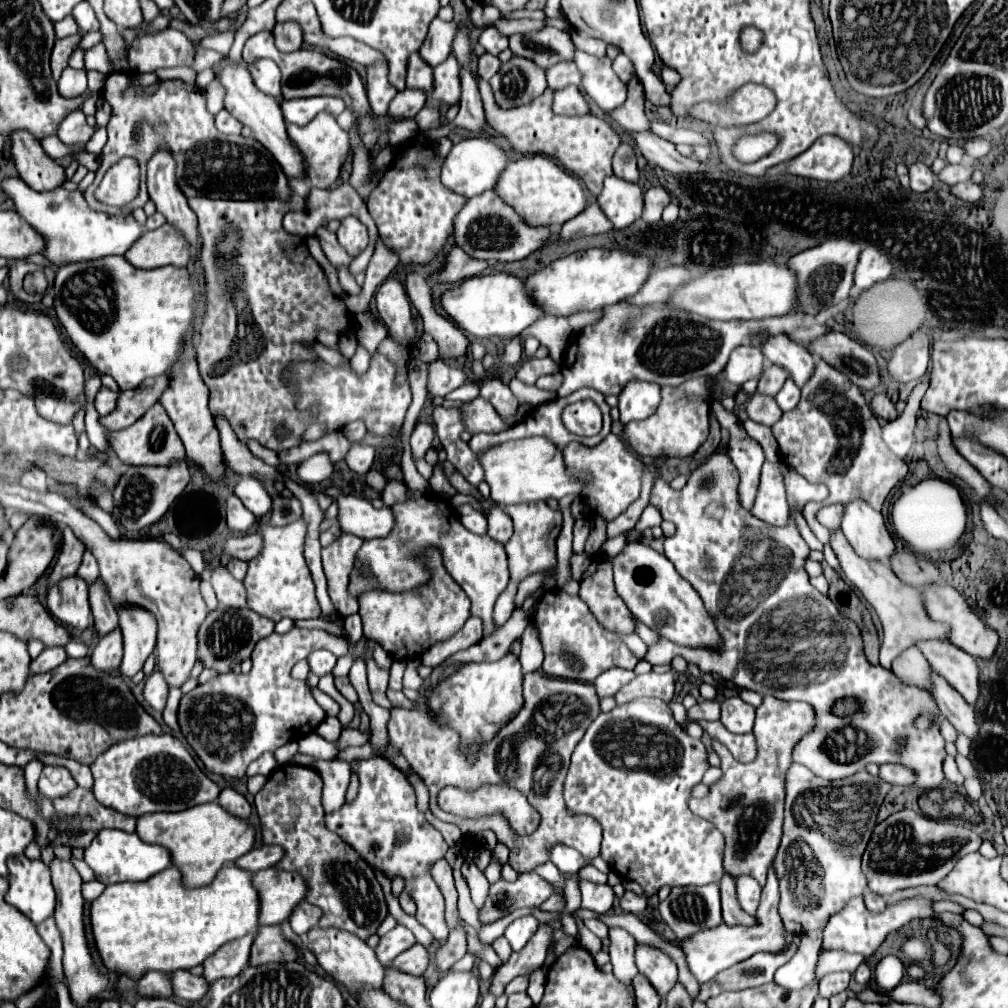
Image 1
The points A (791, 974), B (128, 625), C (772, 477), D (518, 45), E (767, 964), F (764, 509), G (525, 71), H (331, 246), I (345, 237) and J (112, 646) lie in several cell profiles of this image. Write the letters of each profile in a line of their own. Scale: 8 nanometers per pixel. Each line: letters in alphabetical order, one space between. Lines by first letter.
A
B
C F
D
E
G
H
I
J

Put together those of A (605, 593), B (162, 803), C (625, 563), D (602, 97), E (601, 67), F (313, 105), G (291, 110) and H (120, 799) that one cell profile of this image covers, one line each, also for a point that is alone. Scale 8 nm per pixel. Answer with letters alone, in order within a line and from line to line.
A
B H
C
D E
F G

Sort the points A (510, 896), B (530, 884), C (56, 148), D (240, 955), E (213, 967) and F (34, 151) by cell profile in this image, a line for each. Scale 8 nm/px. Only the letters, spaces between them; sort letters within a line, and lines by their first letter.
A B
C
D E
F

